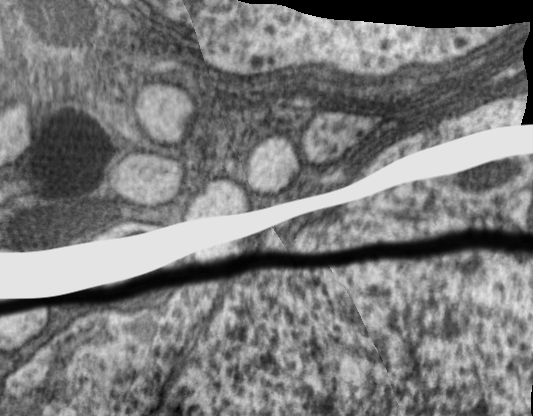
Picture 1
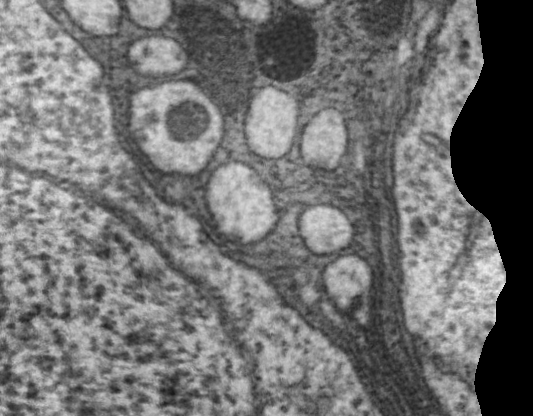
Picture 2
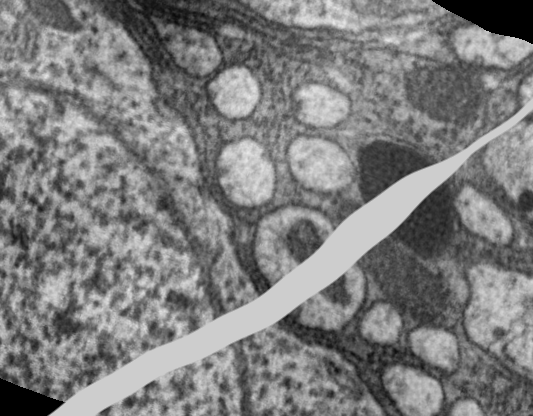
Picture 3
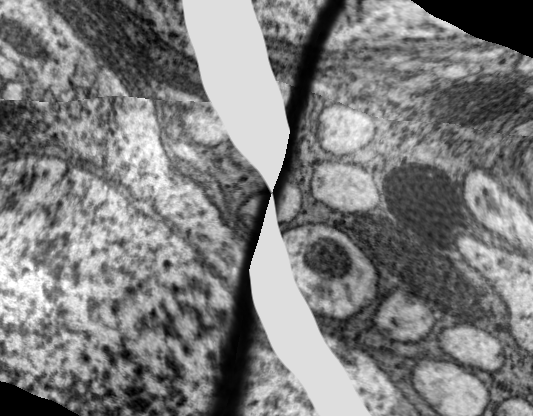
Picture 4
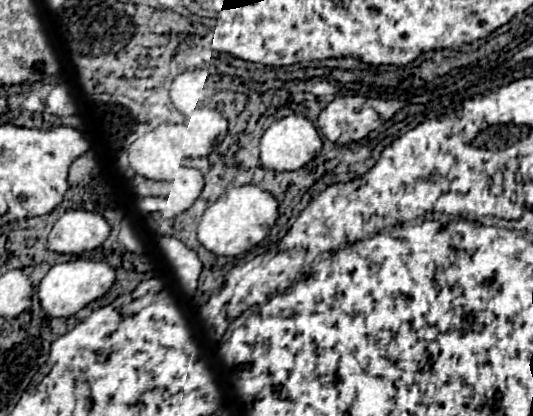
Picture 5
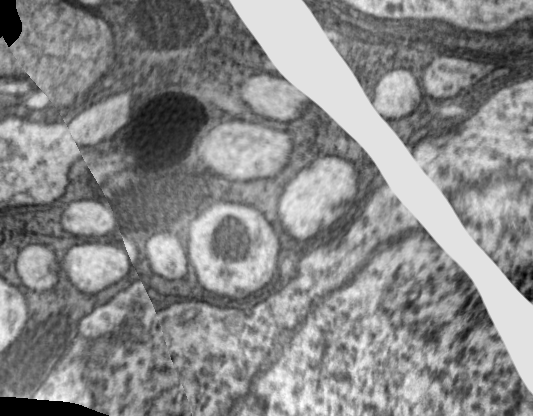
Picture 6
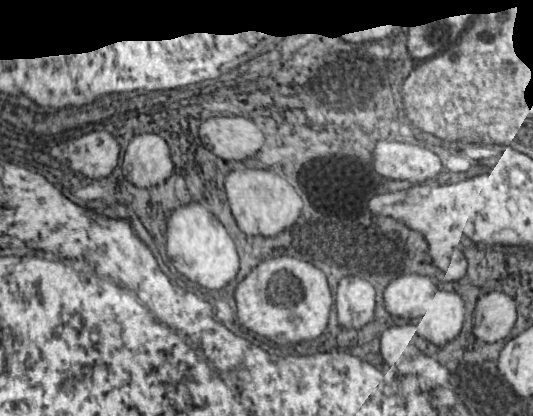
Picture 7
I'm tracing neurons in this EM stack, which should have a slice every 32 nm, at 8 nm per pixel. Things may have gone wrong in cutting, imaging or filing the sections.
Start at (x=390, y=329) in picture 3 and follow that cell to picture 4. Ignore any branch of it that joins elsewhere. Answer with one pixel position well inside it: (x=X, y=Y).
(x=405, y=317)

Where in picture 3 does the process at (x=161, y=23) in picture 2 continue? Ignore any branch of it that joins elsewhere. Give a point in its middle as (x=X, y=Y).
(x=437, y=348)

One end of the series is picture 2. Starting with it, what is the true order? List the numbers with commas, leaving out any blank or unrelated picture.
2, 4, 7, 6, 1, 5, 3

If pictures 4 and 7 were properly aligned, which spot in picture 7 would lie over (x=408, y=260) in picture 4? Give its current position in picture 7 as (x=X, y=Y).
(x=334, y=245)

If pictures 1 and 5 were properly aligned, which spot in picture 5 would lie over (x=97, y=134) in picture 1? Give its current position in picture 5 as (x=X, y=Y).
(x=126, y=112)

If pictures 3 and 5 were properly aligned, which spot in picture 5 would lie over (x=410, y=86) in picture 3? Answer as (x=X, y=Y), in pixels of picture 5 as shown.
(x=129, y=36)

